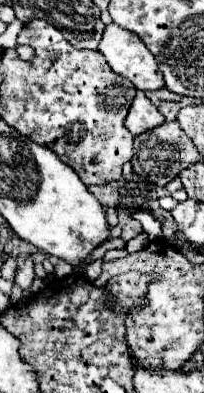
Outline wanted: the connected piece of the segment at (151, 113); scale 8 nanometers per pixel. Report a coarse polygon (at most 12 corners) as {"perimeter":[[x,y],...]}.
{"perimeter":[[137,92],[125,128],[139,136],[159,124],[163,114]]}

